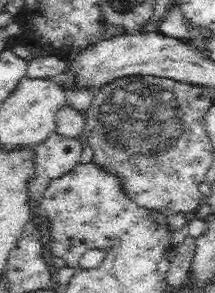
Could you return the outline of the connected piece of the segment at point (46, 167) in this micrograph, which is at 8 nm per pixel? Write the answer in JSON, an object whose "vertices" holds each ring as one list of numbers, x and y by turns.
{"vertices":[[53,131,34,146,37,153,36,177,32,185,32,203,37,206,46,185,80,163,85,143,79,136,65,136]]}

